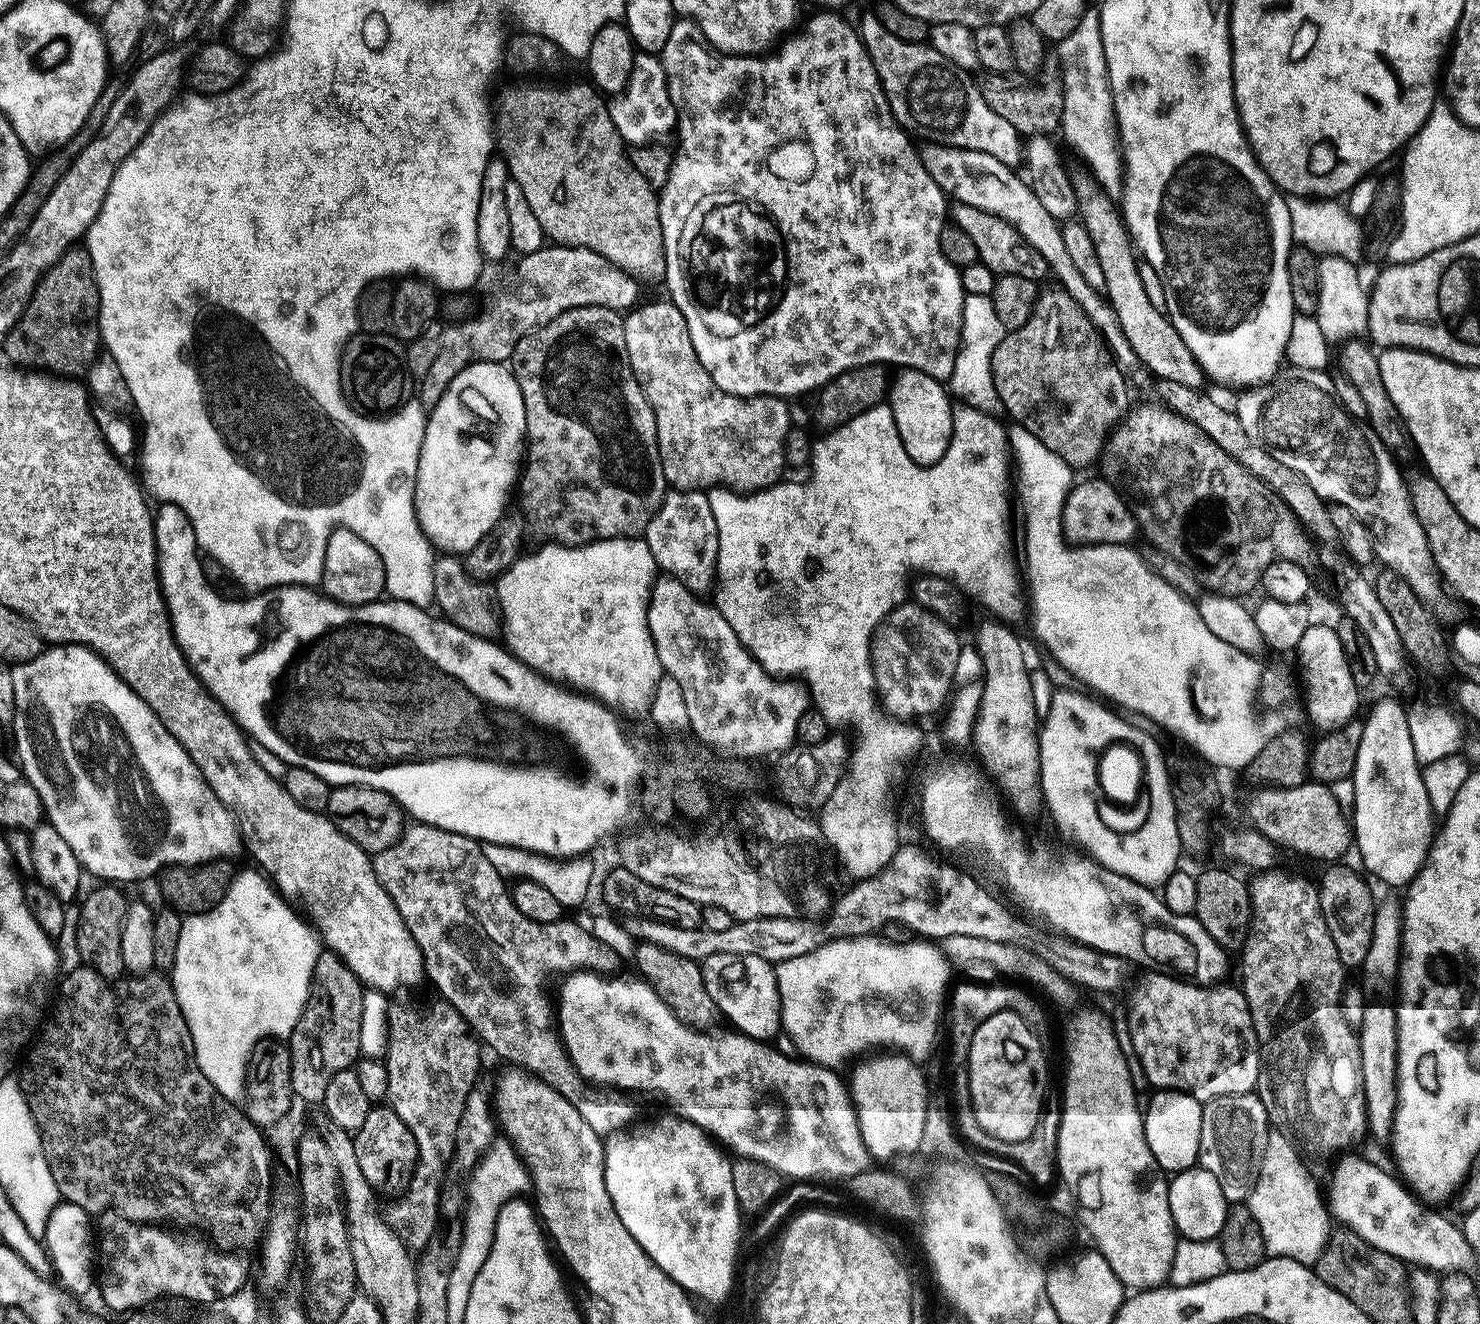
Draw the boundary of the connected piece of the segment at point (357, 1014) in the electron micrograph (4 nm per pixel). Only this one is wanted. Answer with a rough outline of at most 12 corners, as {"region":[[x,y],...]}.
{"region":[[337,952],[314,962],[286,1047],[292,1095],[323,1105],[361,1059],[366,988]]}

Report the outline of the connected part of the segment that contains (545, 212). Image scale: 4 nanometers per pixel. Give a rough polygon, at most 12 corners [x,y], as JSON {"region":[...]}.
{"region":[[595,87],[512,88],[494,144],[553,245],[663,281],[657,189]]}

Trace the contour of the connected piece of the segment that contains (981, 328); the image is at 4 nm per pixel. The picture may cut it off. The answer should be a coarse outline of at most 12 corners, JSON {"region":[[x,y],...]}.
{"region":[[965,296],[951,395],[999,413],[992,355],[1004,327],[987,296]]}

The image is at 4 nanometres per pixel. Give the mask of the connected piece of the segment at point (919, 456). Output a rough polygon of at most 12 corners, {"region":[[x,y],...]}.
{"region":[[903,369],[890,407],[906,454],[929,468],[952,441],[941,381]]}

